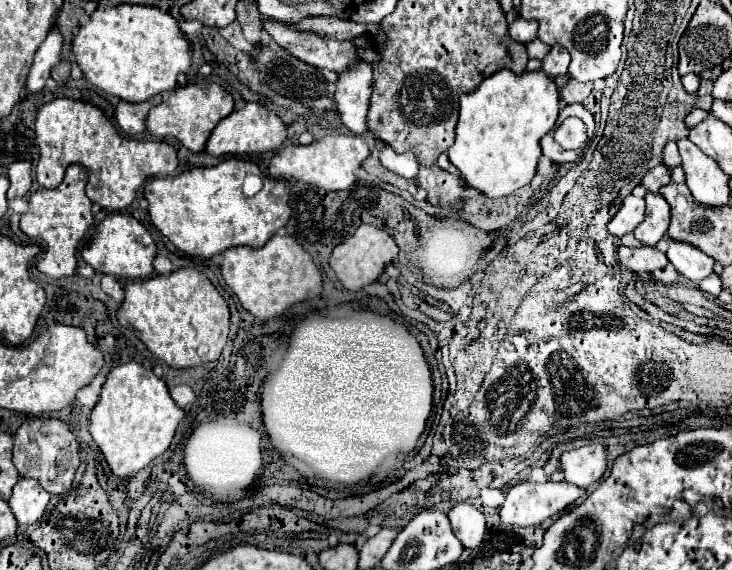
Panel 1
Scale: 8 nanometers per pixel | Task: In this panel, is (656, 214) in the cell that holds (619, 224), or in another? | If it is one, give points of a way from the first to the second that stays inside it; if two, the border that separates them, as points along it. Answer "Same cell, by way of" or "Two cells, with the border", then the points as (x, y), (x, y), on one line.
Two cells, with the border (633, 233), (633, 230), (635, 230), (635, 228), (639, 224), (641, 224), (641, 222), (643, 222), (643, 220), (645, 219), (646, 202), (644, 198)

